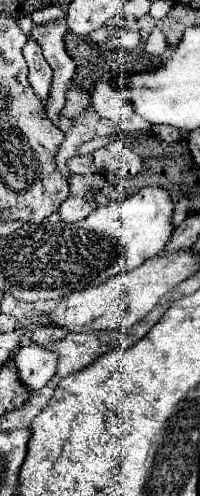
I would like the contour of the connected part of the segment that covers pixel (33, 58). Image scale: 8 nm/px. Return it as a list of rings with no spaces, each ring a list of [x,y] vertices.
[[[29,38],[27,46],[23,48],[23,56],[25,56],[25,62],[29,66],[27,80],[31,82],[33,92],[37,94],[37,98],[41,100],[41,104],[45,108],[47,106],[47,98],[49,98],[49,90],[51,90],[53,70],[49,68],[47,60],[43,58],[43,54],[39,50],[39,44],[33,38]]]

